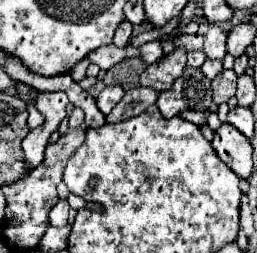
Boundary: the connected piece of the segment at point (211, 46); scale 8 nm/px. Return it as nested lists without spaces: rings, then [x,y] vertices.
[[[210,25],[204,35],[204,53],[208,59],[224,59],[226,55],[226,29],[220,25]]]

